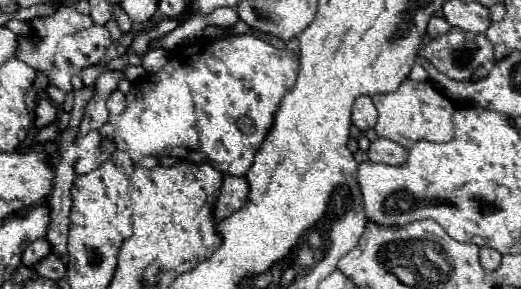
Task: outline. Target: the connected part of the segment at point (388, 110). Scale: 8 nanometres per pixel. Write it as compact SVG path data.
M407 78L397 92L391 94L375 94L373 104L379 112L375 132L383 138L389 138L407 150L413 148L415 142L449 142L453 138L453 112L455 106L443 94L439 94L429 82L413 82Z

